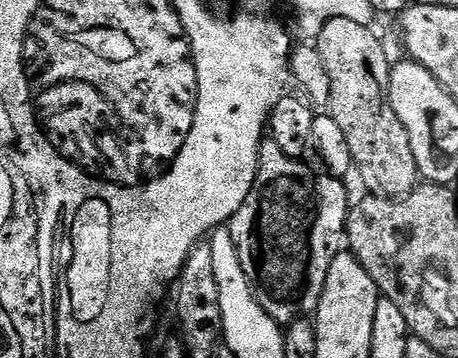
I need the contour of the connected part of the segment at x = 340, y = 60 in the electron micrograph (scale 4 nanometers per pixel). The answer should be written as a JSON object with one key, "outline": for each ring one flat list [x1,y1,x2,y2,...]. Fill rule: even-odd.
{"outline":[[333,19,321,29,317,45,321,61,329,72,329,113,341,127,345,144,349,144,352,163,375,189,372,191,388,198,401,198,415,189,421,175,417,160,413,160,409,132,405,132,405,124,397,120,397,112,393,112,389,100,389,76,393,64,385,60,382,37,373,31,371,26,362,26,356,21]]}

